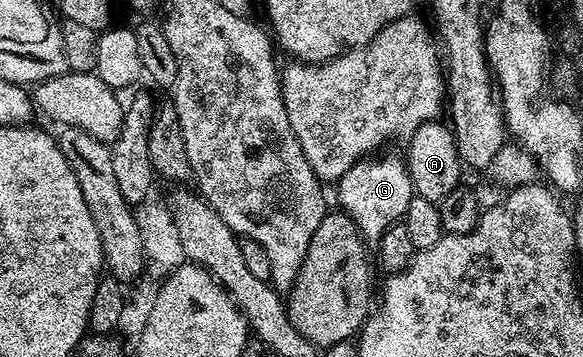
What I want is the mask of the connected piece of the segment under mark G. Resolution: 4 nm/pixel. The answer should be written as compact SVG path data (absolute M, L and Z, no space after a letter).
M396 155L380 156L358 162L336 183L337 206L358 227L361 237L370 243L377 242L390 226L403 220L414 195L405 160Z

